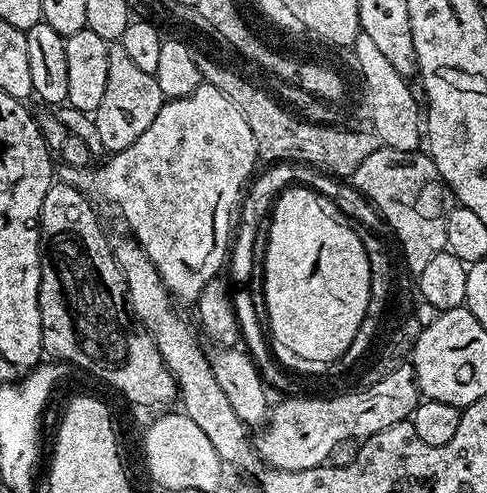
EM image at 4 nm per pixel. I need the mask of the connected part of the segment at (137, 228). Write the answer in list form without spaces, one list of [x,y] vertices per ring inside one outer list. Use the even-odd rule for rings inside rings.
[[[202,83],[187,95],[166,100],[151,127],[147,127],[131,147],[123,147],[123,151],[112,154],[108,160],[109,165],[101,165],[97,170],[90,167],[70,172],[68,184],[90,198],[102,197],[110,201],[121,212],[129,228],[126,230],[155,263],[170,294],[178,302],[196,303],[199,291],[203,291],[203,287],[207,287],[207,283],[226,268],[235,237],[235,214],[246,188],[245,180],[259,165],[255,135],[251,135],[251,127],[247,127],[243,111],[239,111],[239,107],[235,107],[219,87]]]

